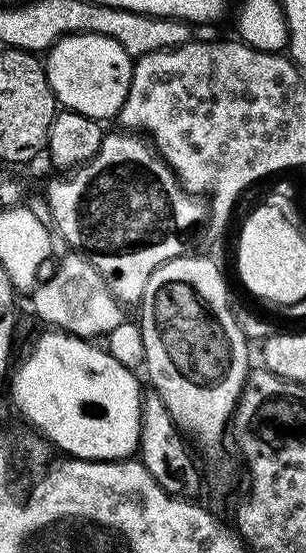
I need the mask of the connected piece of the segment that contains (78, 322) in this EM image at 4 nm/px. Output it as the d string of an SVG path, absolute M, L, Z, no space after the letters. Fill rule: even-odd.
M70 251L57 263L50 279L45 278L32 293L34 313L43 321L43 326L61 329L74 337L98 339L124 320L124 313L118 310L119 302L112 296L106 281L82 254Z

